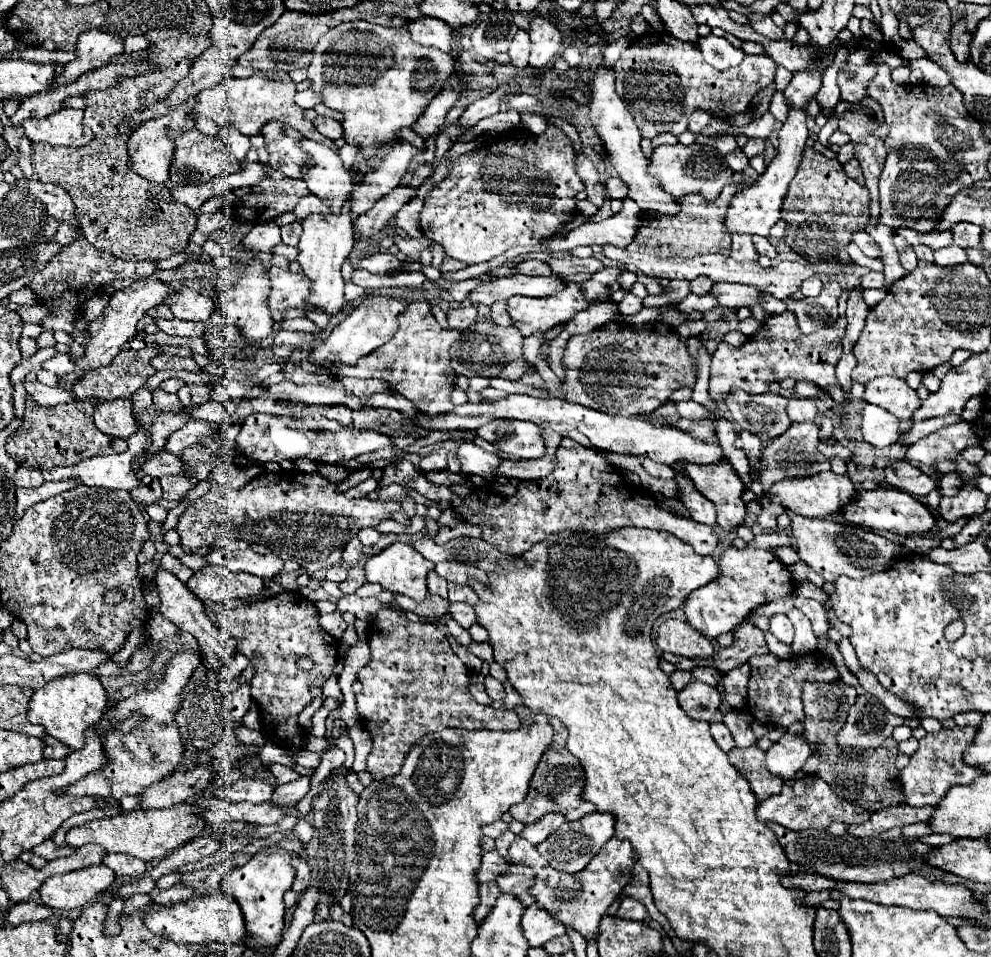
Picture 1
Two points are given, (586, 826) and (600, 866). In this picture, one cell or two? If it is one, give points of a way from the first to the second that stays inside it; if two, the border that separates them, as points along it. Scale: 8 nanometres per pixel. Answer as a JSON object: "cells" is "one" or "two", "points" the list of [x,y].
{"cells":"two","points":[[536,846],[537,851],[547,859],[553,869],[565,873],[580,873],[583,869],[587,868],[593,857],[599,854],[605,843],[615,836]]}

